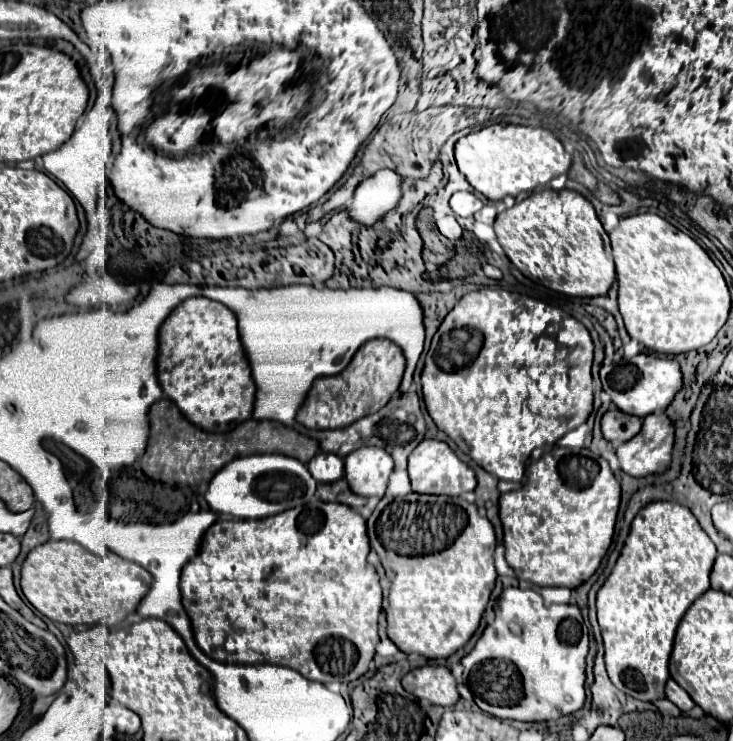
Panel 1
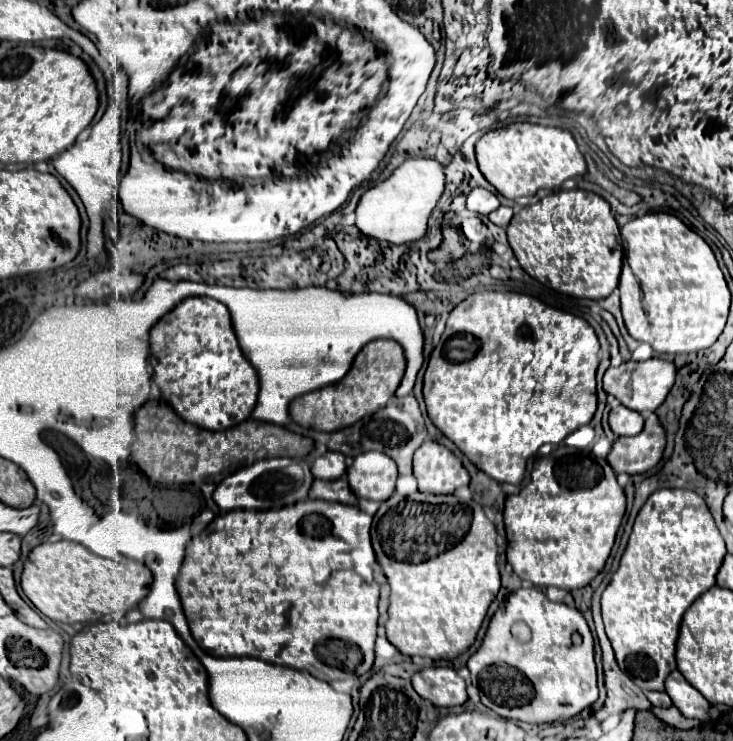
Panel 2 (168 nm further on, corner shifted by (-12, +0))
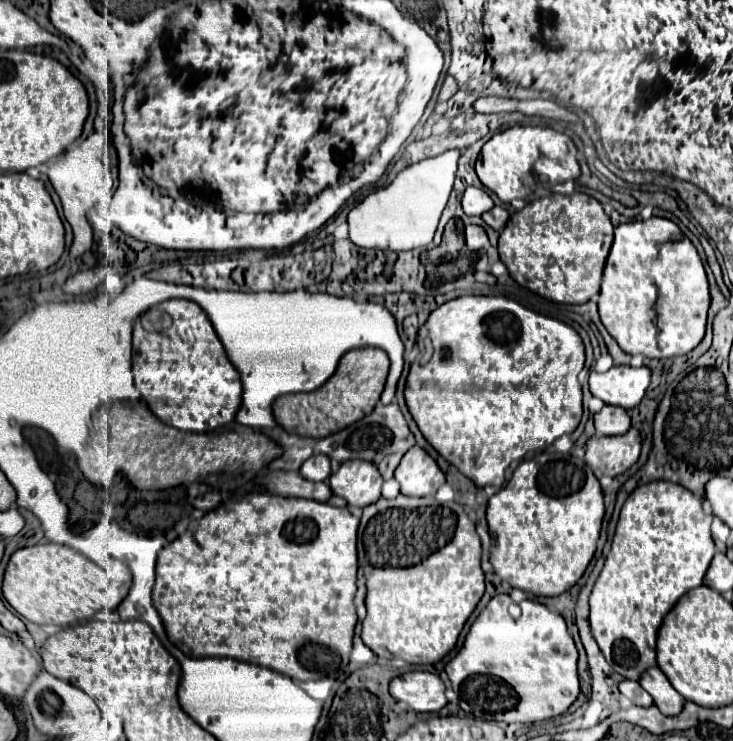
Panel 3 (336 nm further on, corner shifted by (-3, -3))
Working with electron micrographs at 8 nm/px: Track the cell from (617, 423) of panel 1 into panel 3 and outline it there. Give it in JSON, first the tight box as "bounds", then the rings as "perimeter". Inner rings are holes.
{"bounds":[595,405,631,435],"perimeter":[[[605,405],[597,415],[595,415],[595,429],[603,435],[619,435],[627,433],[631,427],[631,419],[625,409],[615,407],[615,405]]]}

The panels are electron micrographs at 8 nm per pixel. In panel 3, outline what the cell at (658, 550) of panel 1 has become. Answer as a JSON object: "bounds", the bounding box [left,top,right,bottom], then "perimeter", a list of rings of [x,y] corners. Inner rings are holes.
{"bounds":[589,481,715,681],"perimeter":[[[653,481],[639,485],[621,509],[617,523],[617,533],[611,545],[611,553],[605,561],[601,575],[597,577],[589,607],[591,607],[591,631],[605,655],[605,661],[625,679],[639,681],[641,675],[657,665],[657,629],[663,617],[679,601],[681,595],[699,587],[715,555],[715,545],[711,539],[711,517],[705,515],[701,499],[697,499],[689,489],[669,481]]]}

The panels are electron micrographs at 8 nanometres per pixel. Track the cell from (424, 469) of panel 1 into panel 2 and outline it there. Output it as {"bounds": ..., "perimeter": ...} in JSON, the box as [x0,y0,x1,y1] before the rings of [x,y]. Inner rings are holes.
{"bounds":[414,440,470,494],"perimeter":[[[426,440],[414,454],[414,476],[418,480],[418,490],[420,492],[430,492],[430,494],[450,494],[460,486],[468,486],[470,476],[462,462],[442,444]]]}

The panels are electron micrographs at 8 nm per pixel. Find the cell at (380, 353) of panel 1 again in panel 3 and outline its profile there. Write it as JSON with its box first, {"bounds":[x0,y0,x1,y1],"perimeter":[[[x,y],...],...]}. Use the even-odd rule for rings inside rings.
{"bounds":[273,347,389,437],"perimeter":[[[363,347],[353,349],[343,355],[335,375],[319,389],[311,393],[295,393],[283,395],[273,403],[275,421],[289,433],[297,433],[303,437],[327,437],[353,425],[355,421],[363,419],[367,413],[373,411],[377,405],[385,379],[389,371],[389,357],[383,349],[377,347]]]}

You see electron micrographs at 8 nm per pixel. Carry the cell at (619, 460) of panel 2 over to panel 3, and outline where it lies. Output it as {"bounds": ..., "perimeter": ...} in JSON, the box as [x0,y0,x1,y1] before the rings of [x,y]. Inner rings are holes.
{"bounds":[585,427,641,477],"perimeter":[[[631,427],[625,435],[617,437],[591,437],[587,441],[585,461],[593,471],[601,471],[609,477],[625,473],[631,465],[637,463],[641,455],[641,435]]]}

